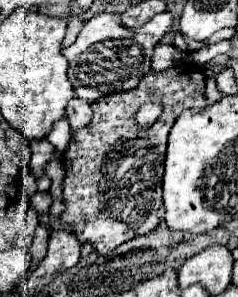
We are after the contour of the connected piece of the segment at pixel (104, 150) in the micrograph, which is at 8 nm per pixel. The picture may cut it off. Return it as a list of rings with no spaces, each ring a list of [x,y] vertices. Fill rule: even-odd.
[[[169,68],[163,72],[149,72],[147,76],[141,78],[135,90],[123,94],[111,94],[111,98],[101,98],[99,102],[91,104],[93,106],[91,126],[87,126],[87,130],[79,130],[79,134],[73,132],[69,148],[63,154],[63,168],[67,172],[63,180],[63,200],[67,208],[61,214],[61,222],[75,224],[75,236],[79,238],[79,242],[89,242],[97,250],[97,254],[107,256],[123,242],[129,242],[157,228],[157,224],[161,222],[161,208],[163,208],[161,184],[163,184],[167,134],[175,118],[185,108],[205,110],[209,106],[203,92],[205,92],[205,76],[201,74],[201,70],[193,68],[185,72],[183,68]],[[145,102],[161,102],[163,114],[151,128],[137,130],[135,112]]]

